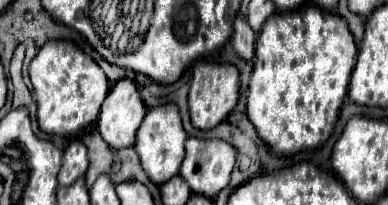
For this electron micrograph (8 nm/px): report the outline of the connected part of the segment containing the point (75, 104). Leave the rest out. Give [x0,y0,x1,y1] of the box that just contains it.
[29,42,109,138]

